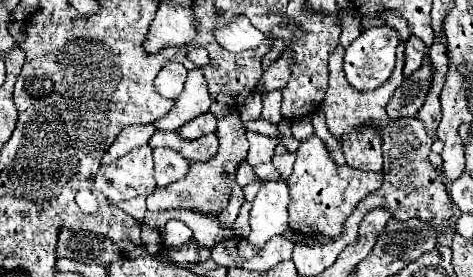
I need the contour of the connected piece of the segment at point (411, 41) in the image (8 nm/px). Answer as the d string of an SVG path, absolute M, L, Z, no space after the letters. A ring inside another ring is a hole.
M410 36L406 40L406 64L404 64L404 76L410 76L414 70L418 70L422 66L422 60L424 60L424 54L426 54L426 46L420 38L416 36Z

